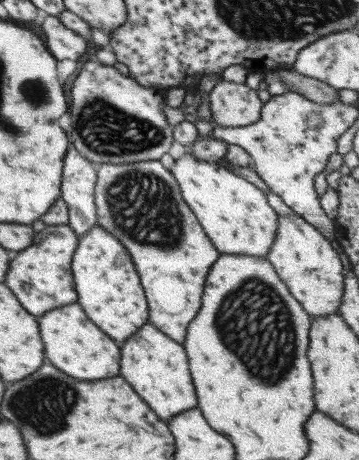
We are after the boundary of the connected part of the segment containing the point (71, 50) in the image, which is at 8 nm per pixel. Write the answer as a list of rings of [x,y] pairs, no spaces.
[[[45,16],[40,31],[46,39],[45,47],[54,59],[72,59],[76,61],[86,49],[86,39],[74,31],[62,26],[54,16]]]

